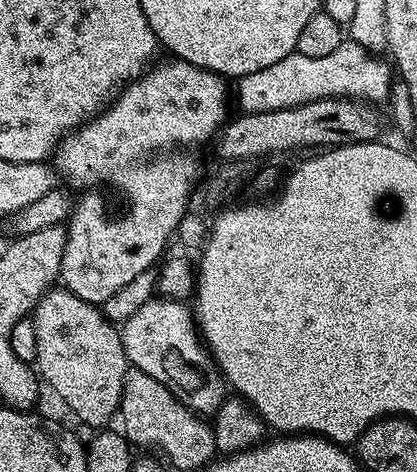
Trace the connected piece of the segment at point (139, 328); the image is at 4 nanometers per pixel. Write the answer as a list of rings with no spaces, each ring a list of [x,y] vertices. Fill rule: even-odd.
[[[154,297],[135,313],[120,328],[121,340],[125,346],[125,356],[136,370],[142,371],[152,382],[163,383],[166,387],[176,392],[176,397],[183,405],[187,405],[195,414],[202,417],[216,416],[218,409],[227,402],[227,384],[217,369],[213,356],[203,342],[199,330],[198,320],[194,312],[185,308],[186,304],[180,299],[163,299]]]

